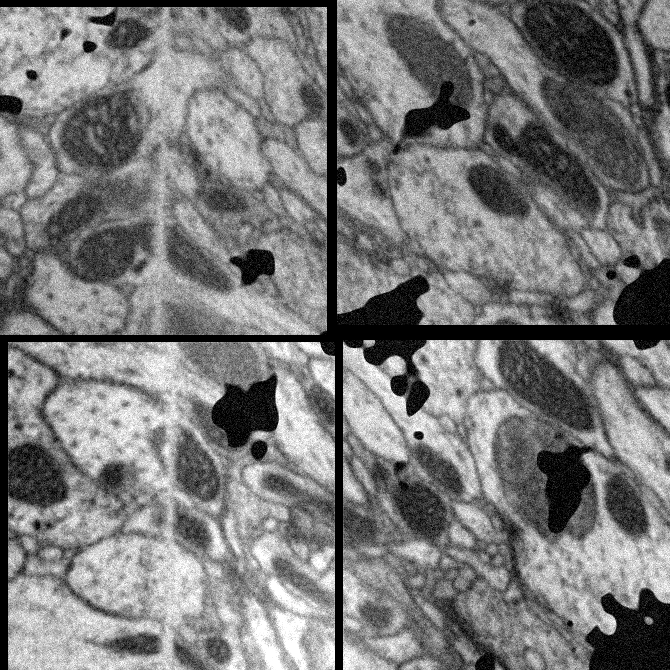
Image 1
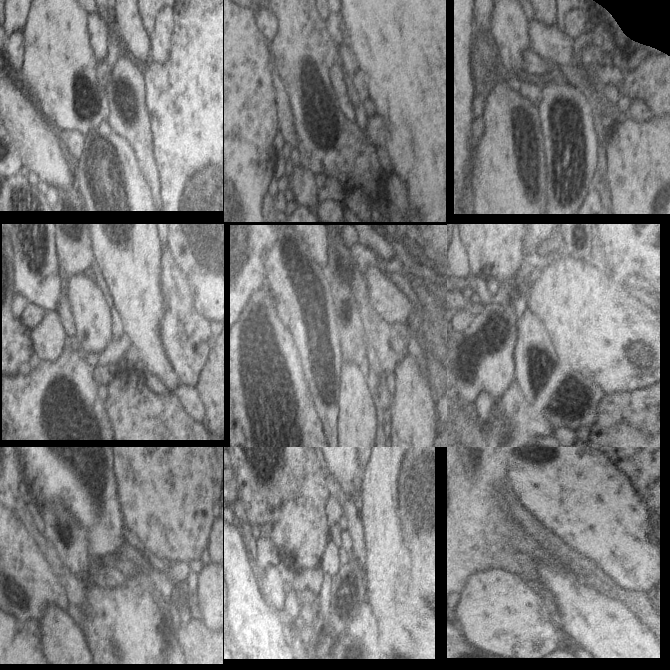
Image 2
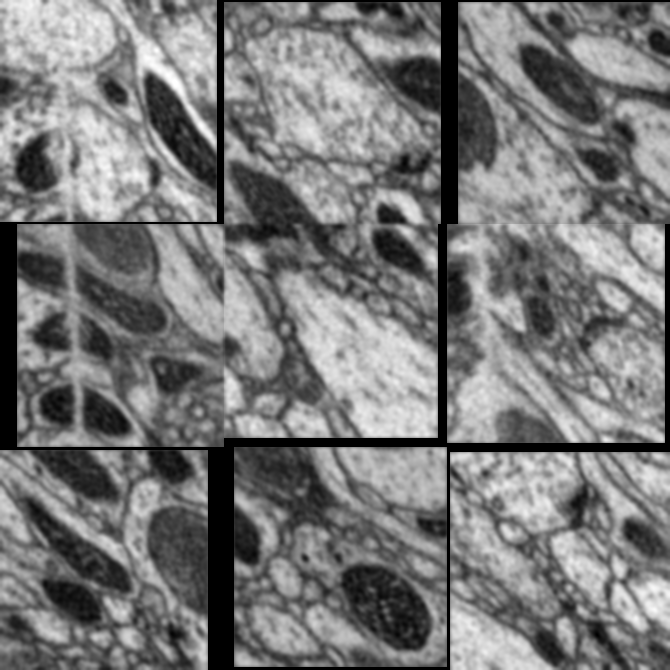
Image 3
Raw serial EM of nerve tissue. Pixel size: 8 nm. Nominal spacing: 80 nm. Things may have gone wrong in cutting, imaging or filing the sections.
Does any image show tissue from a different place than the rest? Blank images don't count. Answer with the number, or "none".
none

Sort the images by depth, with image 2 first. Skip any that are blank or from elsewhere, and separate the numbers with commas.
2, 3, 1

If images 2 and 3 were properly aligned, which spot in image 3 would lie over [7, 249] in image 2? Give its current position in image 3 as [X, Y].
[379, 633]

